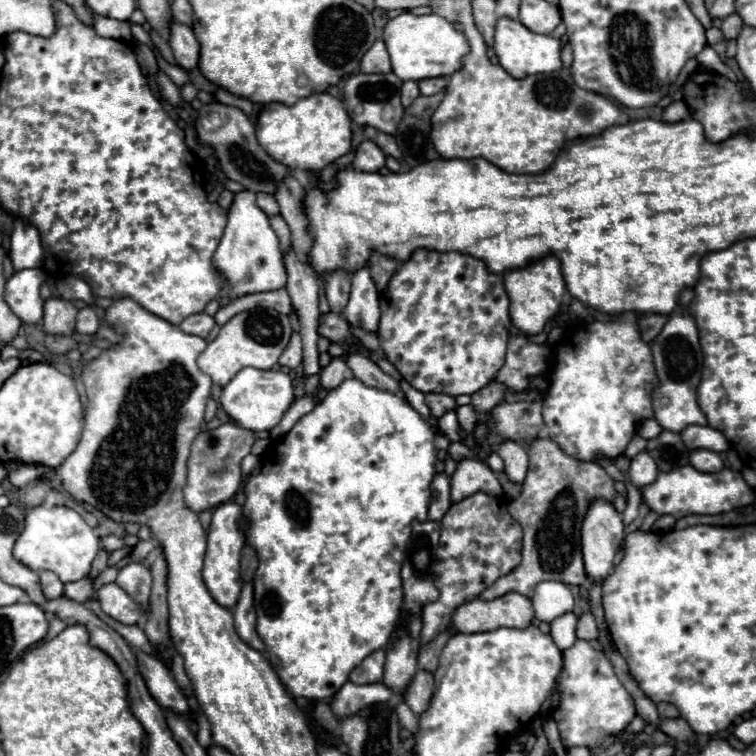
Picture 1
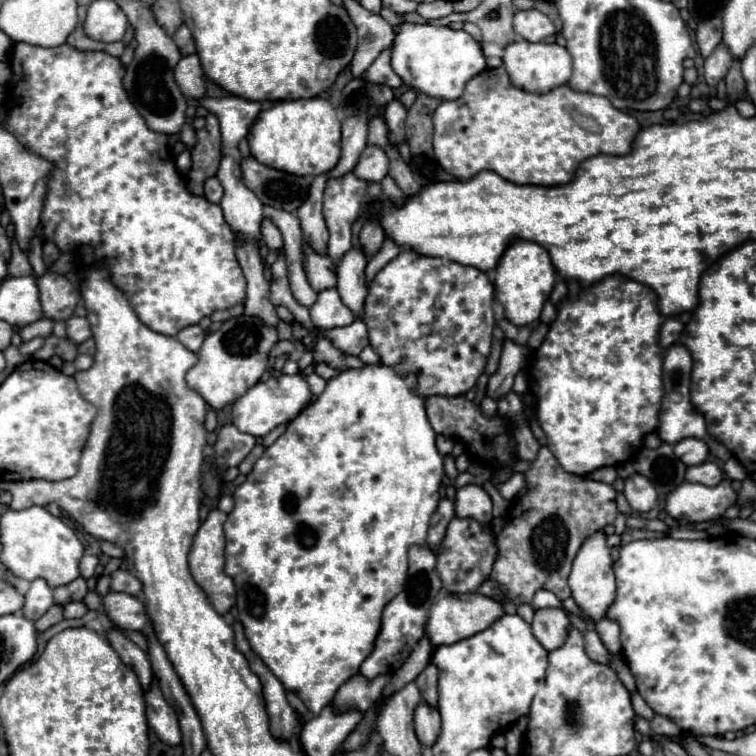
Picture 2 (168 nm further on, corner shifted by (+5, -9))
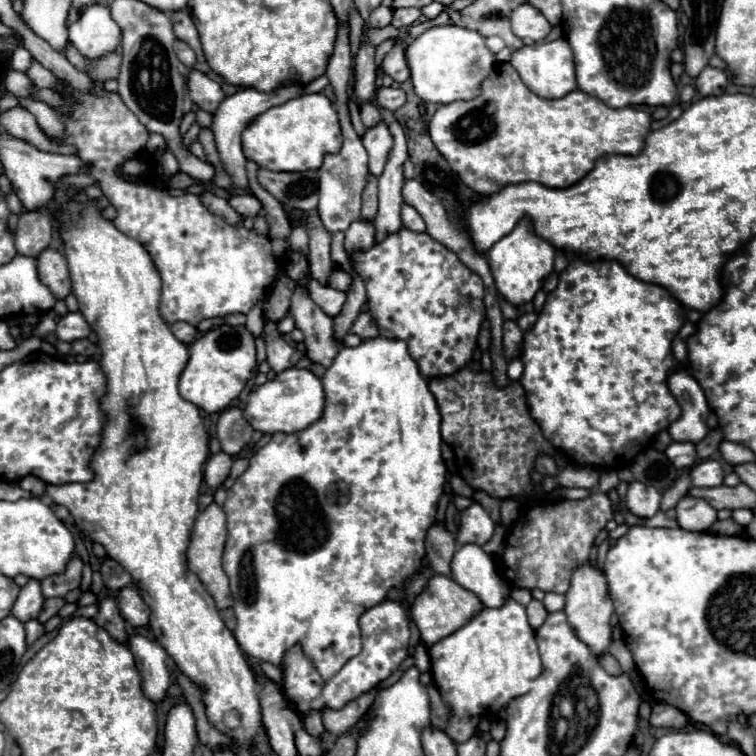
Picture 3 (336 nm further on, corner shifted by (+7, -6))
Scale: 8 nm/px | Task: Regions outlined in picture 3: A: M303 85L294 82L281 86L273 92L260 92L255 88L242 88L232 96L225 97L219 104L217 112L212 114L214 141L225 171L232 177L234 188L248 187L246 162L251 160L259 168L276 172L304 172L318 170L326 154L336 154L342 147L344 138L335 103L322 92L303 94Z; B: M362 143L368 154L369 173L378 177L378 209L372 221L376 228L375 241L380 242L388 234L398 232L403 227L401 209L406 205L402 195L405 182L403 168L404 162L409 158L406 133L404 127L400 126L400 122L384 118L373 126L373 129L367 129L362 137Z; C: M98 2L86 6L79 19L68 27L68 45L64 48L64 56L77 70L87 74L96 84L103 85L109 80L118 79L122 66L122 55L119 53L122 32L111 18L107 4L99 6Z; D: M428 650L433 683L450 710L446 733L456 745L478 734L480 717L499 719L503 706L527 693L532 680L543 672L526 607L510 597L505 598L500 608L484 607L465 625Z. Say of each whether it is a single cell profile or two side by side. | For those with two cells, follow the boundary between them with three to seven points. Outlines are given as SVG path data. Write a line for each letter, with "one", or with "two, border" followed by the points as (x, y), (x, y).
A: two, border (303, 94), (269, 107), (242, 130), (240, 143), (242, 153), (247, 159)
B: two, border (389, 120), (388, 128), (393, 143), (385, 165), (378, 177)
C: two, border (68, 43), (89, 59), (96, 59), (107, 53), (118, 51)
D: one

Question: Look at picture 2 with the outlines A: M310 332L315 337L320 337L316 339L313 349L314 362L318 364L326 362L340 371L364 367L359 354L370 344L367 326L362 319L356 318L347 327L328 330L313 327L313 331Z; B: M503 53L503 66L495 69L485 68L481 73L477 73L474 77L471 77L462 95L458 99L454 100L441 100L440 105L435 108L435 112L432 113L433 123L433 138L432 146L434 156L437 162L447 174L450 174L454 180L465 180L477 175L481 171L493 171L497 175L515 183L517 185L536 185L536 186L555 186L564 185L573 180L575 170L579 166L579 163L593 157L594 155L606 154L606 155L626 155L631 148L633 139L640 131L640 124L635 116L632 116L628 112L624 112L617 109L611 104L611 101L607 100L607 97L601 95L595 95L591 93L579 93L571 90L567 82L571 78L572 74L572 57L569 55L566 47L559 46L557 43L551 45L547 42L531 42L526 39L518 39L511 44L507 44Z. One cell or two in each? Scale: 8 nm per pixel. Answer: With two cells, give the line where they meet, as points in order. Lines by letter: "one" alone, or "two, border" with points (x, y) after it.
A: two, border (320, 338), (326, 338), (343, 354), (358, 356)
B: two, border (503, 65), (510, 82), (522, 90), (545, 92), (554, 86), (565, 84)

